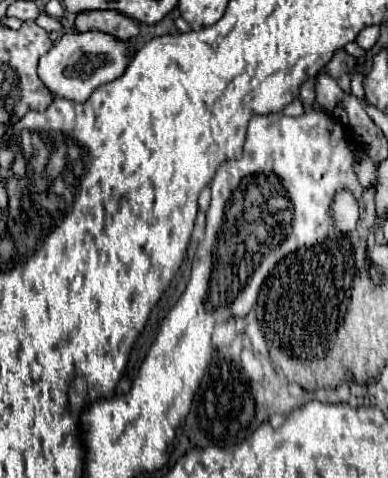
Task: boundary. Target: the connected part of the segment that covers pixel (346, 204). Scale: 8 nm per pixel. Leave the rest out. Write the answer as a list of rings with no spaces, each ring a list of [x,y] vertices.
[[[339,192],[335,196],[333,220],[335,220],[335,228],[341,232],[355,230],[355,226],[359,222],[359,206],[349,192]]]

